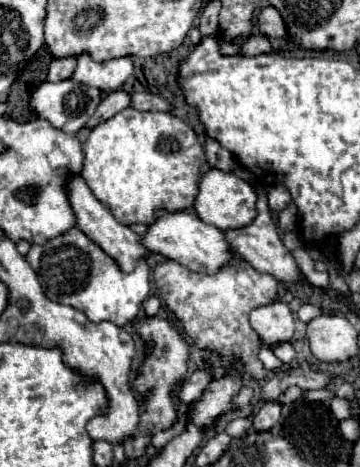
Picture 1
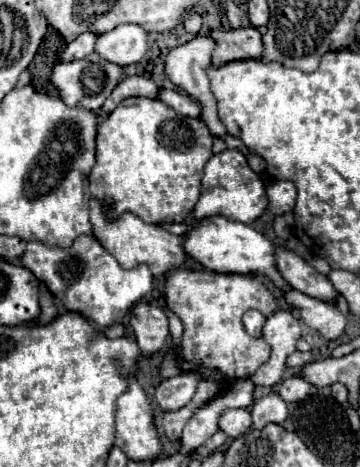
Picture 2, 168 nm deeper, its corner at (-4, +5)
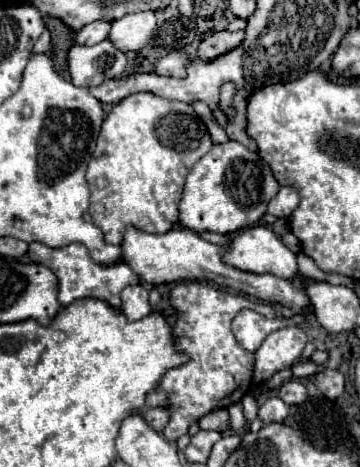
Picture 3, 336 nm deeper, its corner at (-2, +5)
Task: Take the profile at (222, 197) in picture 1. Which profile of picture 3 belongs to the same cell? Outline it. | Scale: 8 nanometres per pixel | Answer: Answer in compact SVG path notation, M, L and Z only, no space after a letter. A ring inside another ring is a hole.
M234 140L214 144L212 150L194 164L186 178L184 194L178 204L178 224L198 234L234 234L242 228L254 226L266 214L266 206L276 196L278 188L278 180L258 152L248 150Z

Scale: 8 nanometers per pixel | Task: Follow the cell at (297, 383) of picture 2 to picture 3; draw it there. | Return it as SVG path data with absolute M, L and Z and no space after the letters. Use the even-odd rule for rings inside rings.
M290 380L290 382L286 382L286 384L280 388L278 396L280 396L286 404L302 404L302 402L306 400L306 386L300 384L300 382L296 382L296 380Z

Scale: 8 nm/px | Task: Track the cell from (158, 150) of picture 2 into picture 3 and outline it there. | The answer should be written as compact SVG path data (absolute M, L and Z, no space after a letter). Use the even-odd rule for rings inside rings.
M144 92L130 94L118 104L114 104L114 108L110 110L102 124L98 146L86 172L86 180L92 190L90 196L92 224L102 230L106 244L122 244L122 236L128 226L134 226L150 234L164 234L172 230L174 224L178 222L178 202L184 190L186 176L210 148L212 140L206 130L206 124L196 116L194 108L186 102L168 100Z

